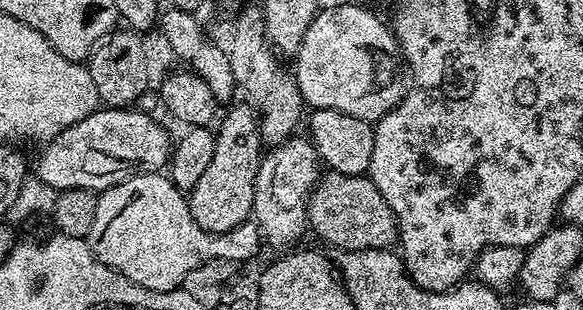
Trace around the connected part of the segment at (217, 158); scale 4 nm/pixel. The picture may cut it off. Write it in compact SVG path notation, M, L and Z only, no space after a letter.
M231 104L231 109L221 114L222 122L220 117L214 134L216 151L212 155L212 163L208 163L204 175L200 175L196 187L188 193L192 219L196 219L198 226L209 233L231 233L251 216L254 207L254 188L258 165L264 156L264 142L255 110L249 104L241 104Z

